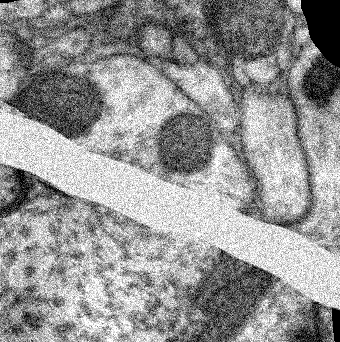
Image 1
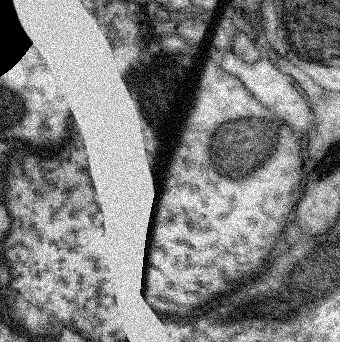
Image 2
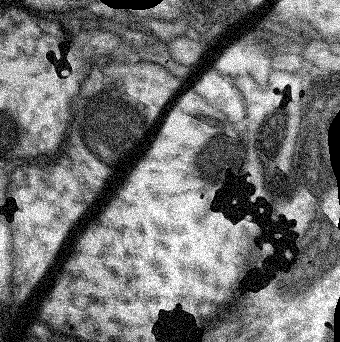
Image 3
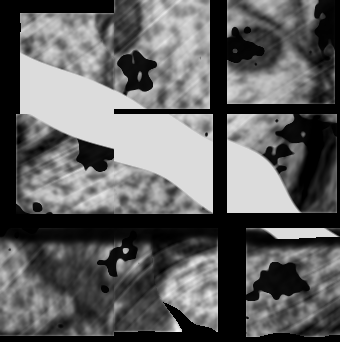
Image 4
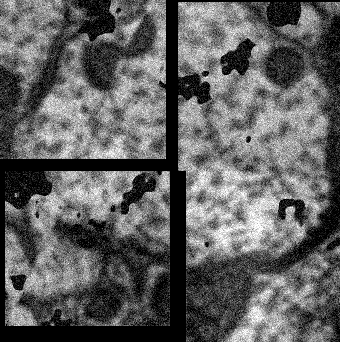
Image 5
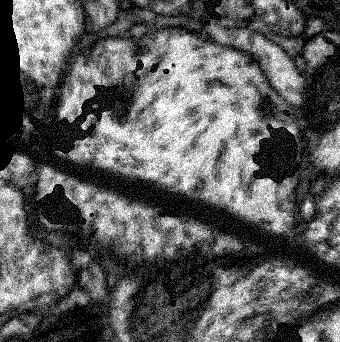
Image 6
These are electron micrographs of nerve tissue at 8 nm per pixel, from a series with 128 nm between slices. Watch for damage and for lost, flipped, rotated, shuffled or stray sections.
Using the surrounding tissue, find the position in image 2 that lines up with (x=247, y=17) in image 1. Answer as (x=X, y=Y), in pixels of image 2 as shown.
(x=315, y=31)

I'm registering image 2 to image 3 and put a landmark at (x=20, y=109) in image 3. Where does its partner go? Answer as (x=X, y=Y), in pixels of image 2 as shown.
(x=27, y=83)

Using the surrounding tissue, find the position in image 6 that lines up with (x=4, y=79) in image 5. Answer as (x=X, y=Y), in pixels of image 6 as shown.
(x=27, y=85)

